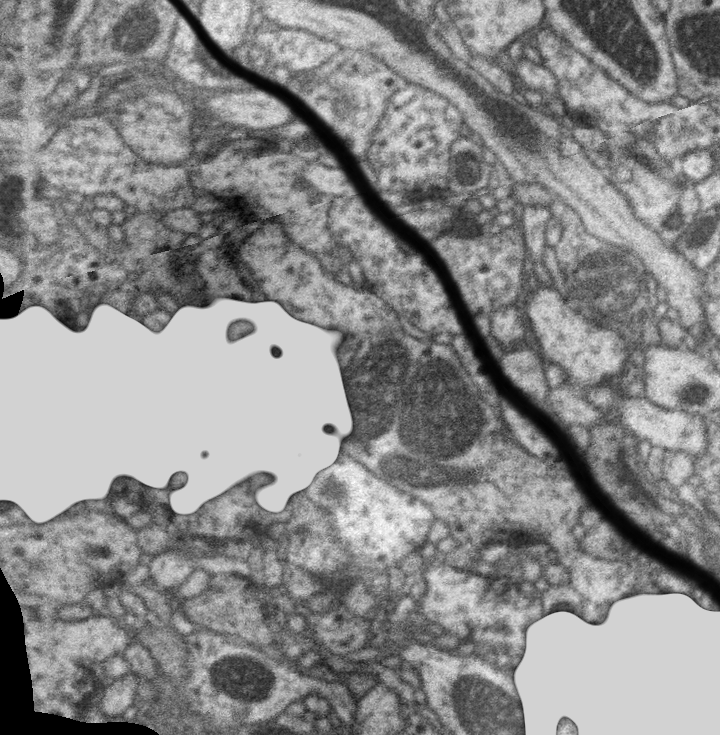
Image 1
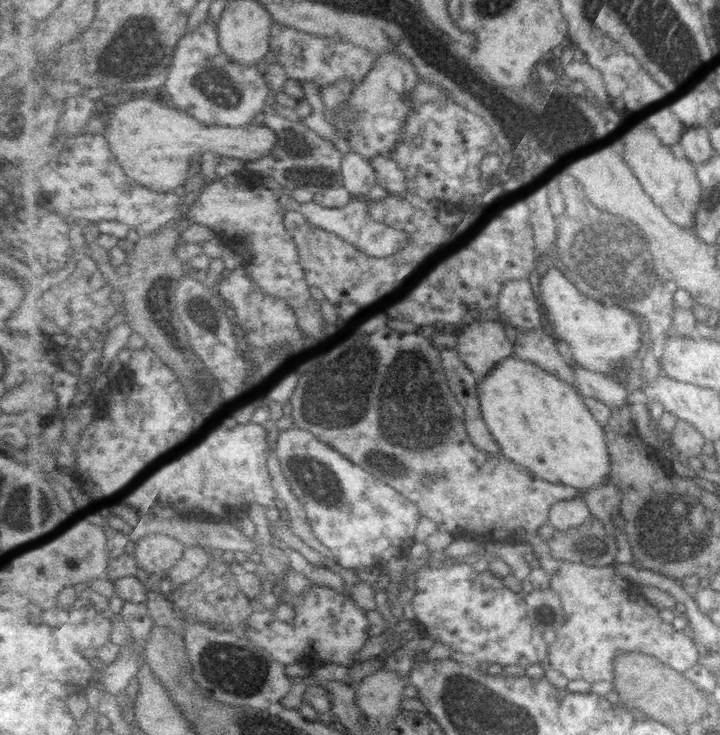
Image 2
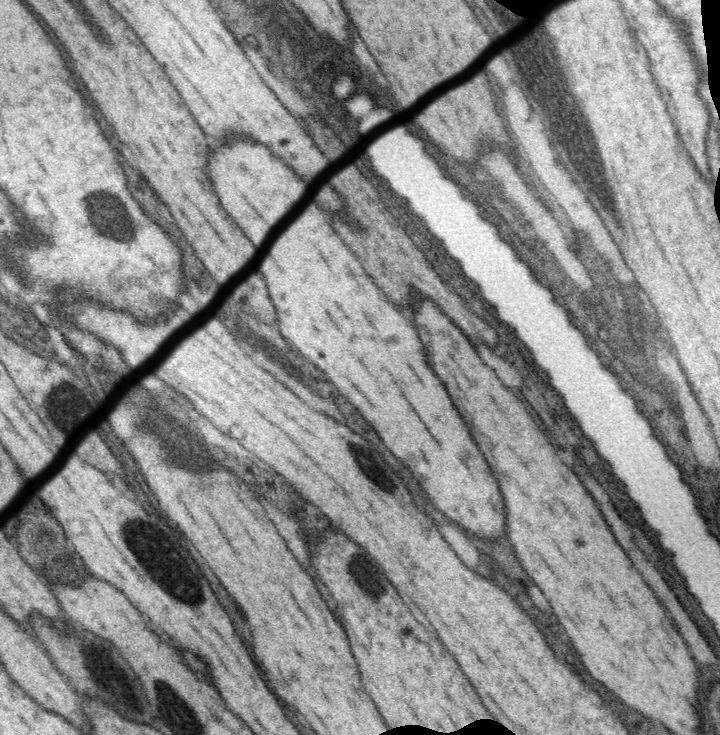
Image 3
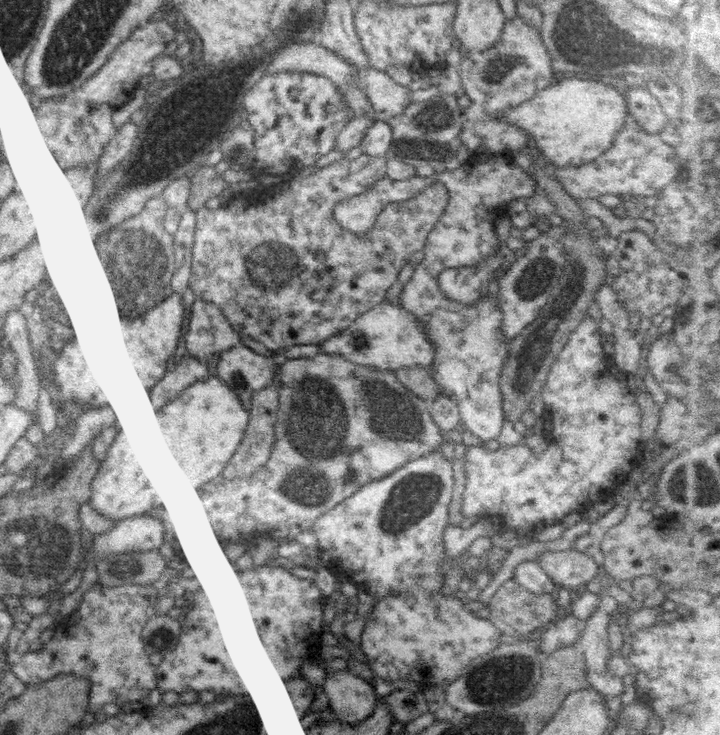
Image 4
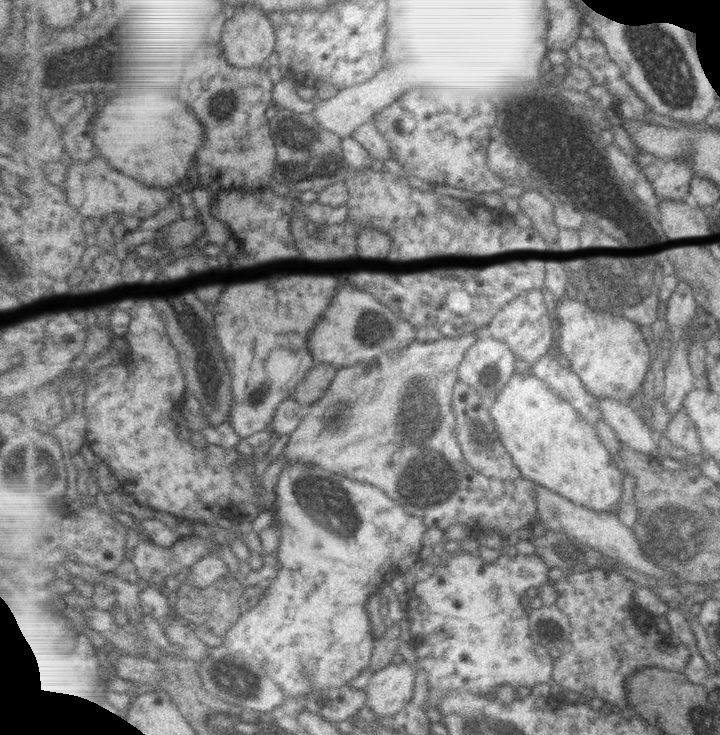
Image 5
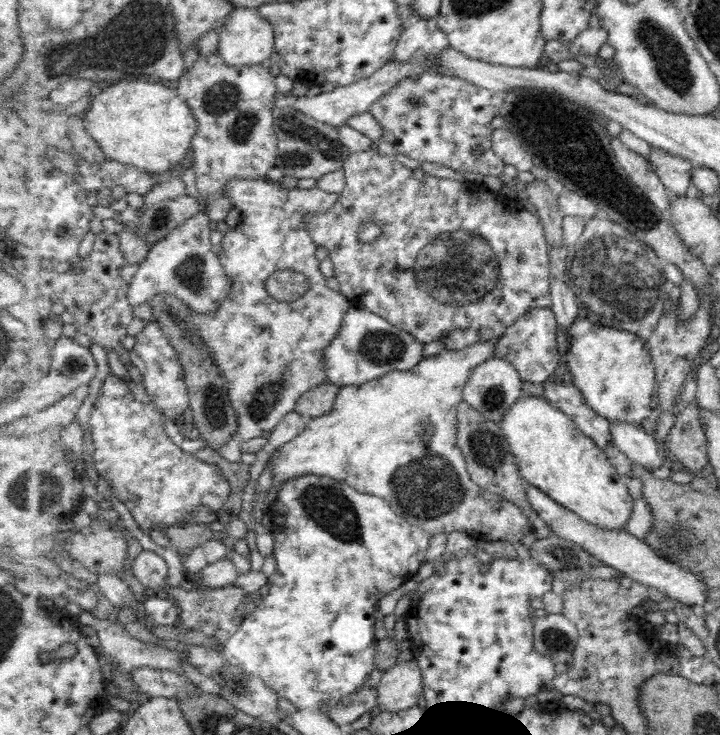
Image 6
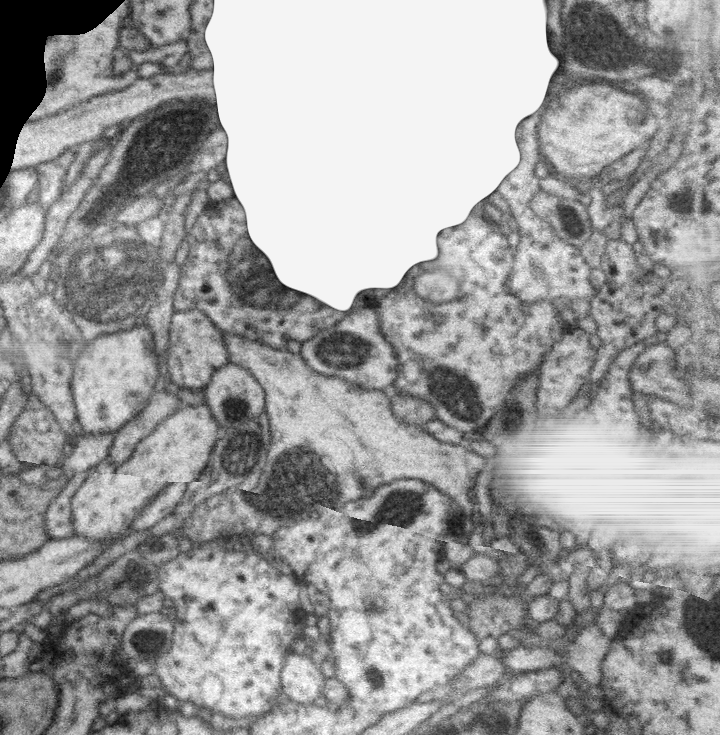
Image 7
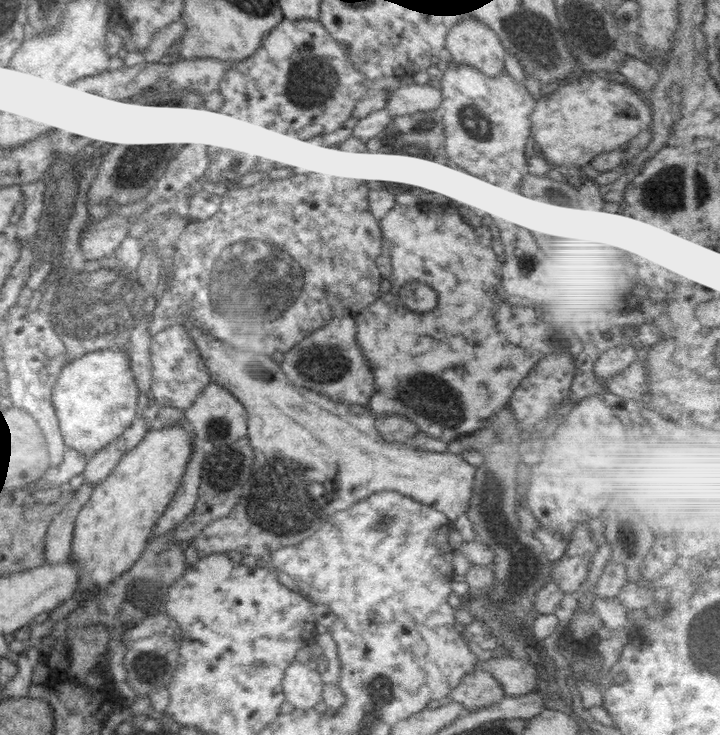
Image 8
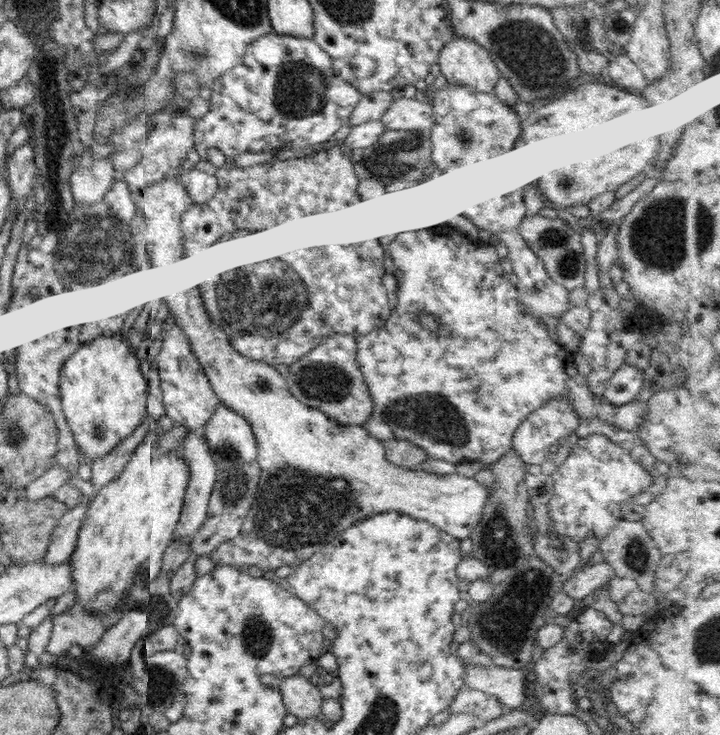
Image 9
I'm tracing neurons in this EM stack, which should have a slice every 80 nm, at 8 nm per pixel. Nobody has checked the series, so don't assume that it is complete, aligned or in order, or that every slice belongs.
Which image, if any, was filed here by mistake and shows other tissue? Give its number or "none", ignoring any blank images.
3

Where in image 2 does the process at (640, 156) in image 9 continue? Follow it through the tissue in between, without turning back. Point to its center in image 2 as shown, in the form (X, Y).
(151, 143)

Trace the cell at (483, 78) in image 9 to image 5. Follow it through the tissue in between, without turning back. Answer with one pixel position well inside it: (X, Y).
(249, 36)

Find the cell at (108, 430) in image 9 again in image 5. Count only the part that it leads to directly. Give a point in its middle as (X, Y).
(610, 355)

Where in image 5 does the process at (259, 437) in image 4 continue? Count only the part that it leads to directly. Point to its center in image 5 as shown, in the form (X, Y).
(477, 432)

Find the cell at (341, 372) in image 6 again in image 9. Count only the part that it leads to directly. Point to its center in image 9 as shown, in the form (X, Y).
(327, 379)

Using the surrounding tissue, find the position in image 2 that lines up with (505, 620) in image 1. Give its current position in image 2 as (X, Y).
(488, 619)

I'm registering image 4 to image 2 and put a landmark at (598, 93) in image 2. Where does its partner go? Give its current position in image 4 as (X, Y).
(156, 80)

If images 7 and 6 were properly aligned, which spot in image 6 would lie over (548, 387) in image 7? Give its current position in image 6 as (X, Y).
(182, 385)

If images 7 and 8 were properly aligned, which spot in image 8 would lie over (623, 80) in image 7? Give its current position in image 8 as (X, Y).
(613, 75)

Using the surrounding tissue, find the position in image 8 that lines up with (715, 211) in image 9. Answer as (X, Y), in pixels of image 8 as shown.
(713, 174)

